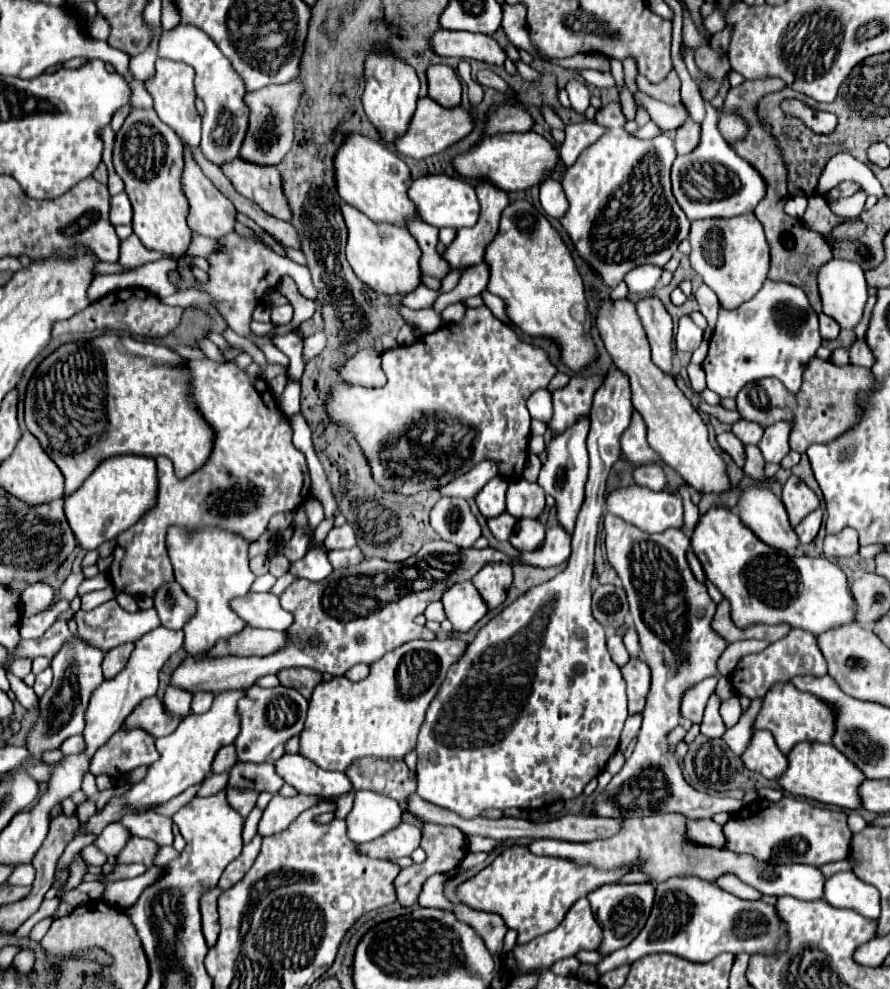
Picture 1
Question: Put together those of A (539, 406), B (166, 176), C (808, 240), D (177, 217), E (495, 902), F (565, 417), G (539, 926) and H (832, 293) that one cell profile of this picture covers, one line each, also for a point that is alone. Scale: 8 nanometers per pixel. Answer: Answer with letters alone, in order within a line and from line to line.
A
B D
C
E G
F
H

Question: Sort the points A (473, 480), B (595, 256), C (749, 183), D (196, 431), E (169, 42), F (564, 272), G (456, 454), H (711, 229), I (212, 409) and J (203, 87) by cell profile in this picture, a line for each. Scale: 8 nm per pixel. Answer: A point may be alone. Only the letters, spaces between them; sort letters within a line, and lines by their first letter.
A
B
C
D
E J
F
G
H
I

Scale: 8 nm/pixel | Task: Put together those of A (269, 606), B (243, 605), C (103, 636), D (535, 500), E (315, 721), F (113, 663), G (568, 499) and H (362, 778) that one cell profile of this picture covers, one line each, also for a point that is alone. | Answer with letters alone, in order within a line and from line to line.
A B
C
D
E
F
G
H

